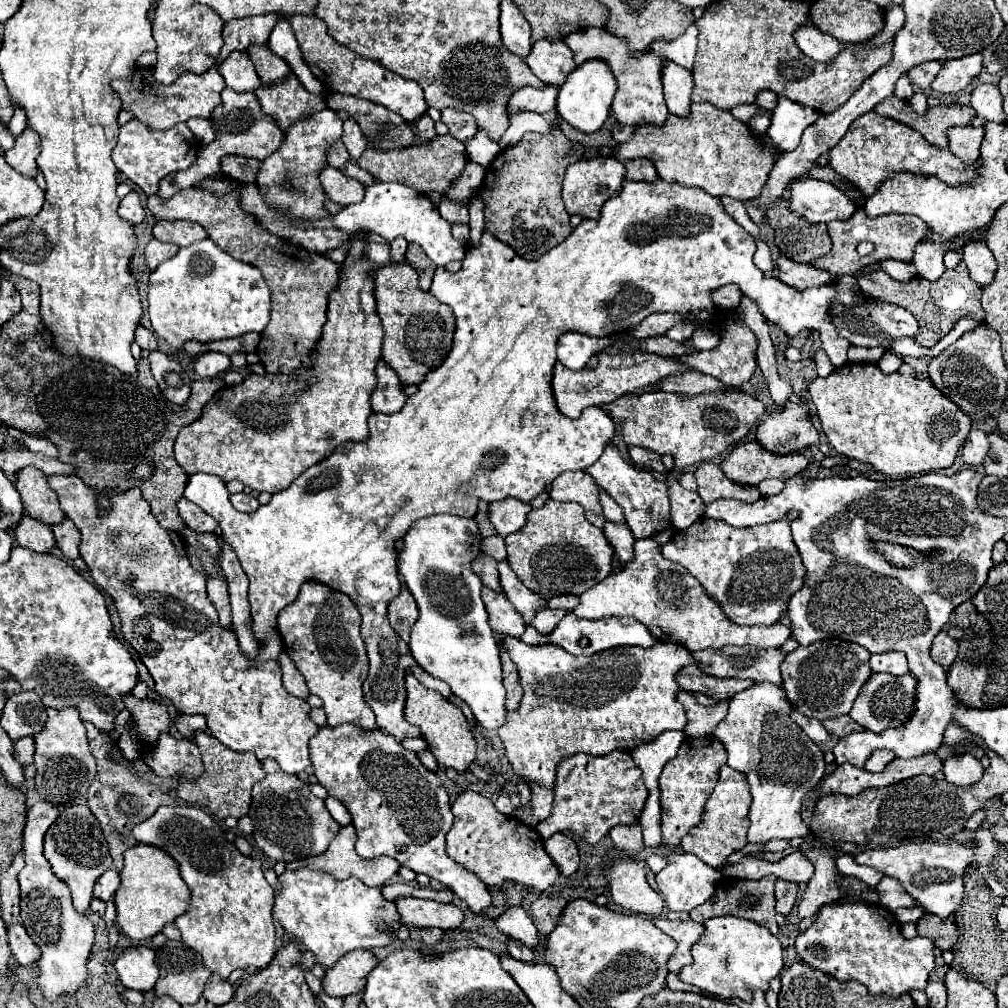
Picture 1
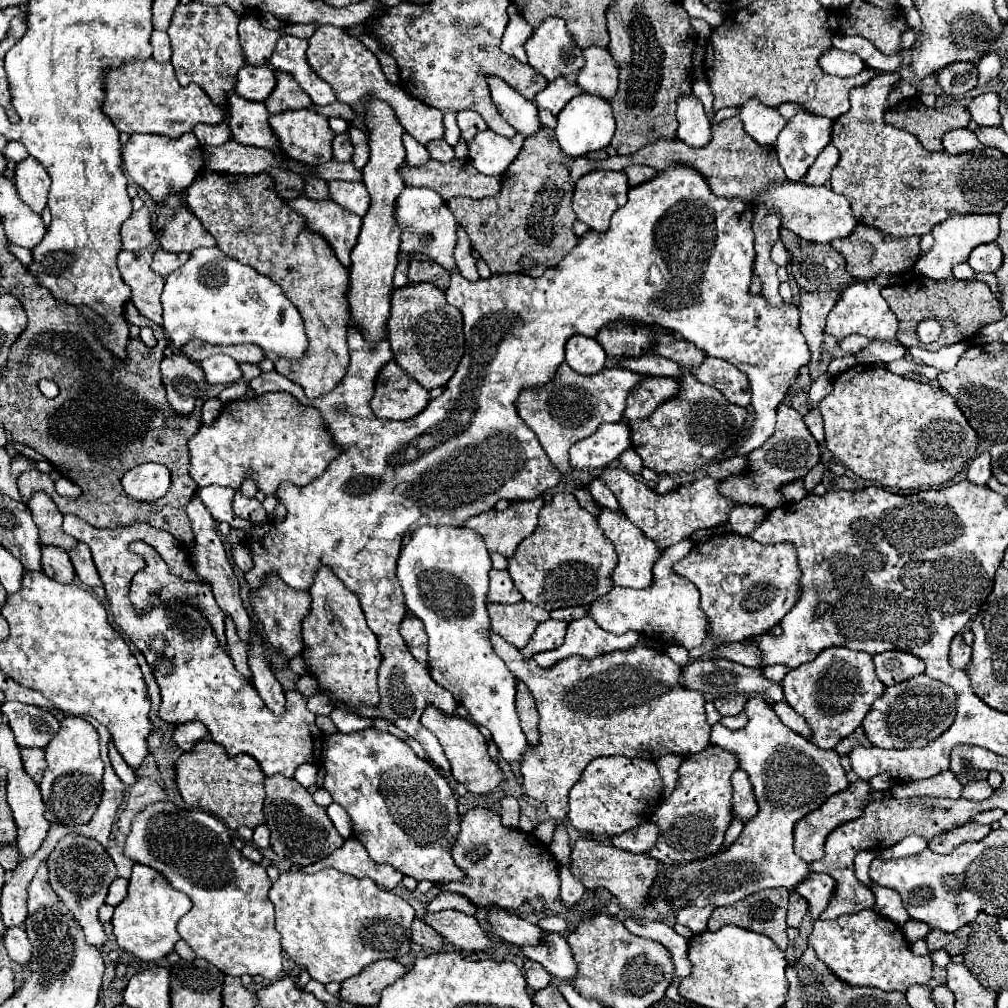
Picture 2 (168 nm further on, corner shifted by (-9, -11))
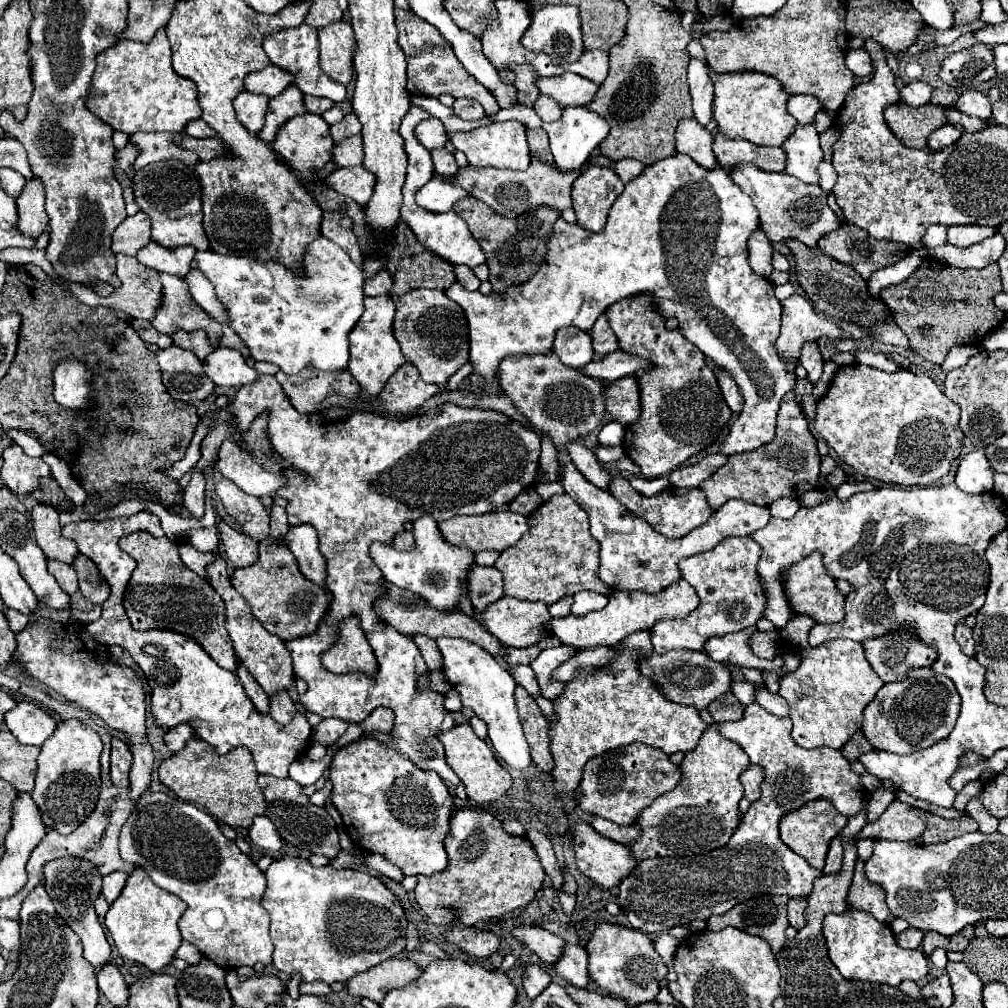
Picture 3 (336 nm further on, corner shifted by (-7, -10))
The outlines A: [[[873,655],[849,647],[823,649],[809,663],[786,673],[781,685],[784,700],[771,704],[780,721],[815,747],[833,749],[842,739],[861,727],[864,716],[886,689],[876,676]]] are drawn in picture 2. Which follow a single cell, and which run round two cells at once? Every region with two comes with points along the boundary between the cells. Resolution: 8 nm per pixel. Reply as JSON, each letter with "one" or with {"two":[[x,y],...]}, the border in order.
{"A":{"two":[[784,699],[805,720],[810,730],[809,740]]}}

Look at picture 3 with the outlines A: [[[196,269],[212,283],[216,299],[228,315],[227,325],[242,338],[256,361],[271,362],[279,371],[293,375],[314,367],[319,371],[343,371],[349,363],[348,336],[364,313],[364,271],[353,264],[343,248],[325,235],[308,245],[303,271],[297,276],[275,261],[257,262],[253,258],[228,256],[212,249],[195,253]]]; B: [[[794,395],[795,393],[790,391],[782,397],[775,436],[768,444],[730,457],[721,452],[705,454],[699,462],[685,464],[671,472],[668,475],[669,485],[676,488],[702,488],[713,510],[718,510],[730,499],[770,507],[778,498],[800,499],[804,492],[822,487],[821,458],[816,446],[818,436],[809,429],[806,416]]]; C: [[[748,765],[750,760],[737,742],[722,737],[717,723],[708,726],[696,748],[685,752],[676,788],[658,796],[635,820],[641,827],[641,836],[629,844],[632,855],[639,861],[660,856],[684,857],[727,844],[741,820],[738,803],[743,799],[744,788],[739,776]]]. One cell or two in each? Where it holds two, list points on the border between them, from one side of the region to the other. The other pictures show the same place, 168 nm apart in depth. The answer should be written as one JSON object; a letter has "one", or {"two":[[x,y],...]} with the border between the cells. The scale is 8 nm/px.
{"A":"one","B":{"two":[[729,457],[714,473],[699,486]]},"C":"one"}

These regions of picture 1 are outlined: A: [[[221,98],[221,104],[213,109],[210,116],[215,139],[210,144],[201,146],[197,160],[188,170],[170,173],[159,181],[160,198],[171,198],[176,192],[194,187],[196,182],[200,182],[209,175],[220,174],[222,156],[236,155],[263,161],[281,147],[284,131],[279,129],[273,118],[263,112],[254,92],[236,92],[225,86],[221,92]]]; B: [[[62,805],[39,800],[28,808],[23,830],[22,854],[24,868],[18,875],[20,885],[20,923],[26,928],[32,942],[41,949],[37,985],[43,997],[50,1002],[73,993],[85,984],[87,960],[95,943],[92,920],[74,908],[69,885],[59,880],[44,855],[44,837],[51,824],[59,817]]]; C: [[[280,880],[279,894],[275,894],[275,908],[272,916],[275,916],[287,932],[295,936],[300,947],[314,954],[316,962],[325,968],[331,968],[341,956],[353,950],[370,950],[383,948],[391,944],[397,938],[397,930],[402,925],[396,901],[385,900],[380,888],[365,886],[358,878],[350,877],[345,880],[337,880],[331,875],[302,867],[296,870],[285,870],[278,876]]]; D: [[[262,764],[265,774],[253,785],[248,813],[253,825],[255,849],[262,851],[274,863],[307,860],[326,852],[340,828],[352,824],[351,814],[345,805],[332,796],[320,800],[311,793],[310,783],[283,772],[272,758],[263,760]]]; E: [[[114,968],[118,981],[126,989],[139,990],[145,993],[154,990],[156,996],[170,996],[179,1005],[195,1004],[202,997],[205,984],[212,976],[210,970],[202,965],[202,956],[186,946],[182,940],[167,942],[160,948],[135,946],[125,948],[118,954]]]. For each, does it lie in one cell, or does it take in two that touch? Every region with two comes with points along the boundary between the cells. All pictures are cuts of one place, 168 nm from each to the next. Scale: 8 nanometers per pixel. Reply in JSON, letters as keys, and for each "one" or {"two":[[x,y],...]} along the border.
{"A":"one","B":"one","C":"one","D":{"two":[[324,800],[328,813],[342,826]]},"E":{"two":[[154,948],[154,961],[158,969],[158,977],[152,989]]}}

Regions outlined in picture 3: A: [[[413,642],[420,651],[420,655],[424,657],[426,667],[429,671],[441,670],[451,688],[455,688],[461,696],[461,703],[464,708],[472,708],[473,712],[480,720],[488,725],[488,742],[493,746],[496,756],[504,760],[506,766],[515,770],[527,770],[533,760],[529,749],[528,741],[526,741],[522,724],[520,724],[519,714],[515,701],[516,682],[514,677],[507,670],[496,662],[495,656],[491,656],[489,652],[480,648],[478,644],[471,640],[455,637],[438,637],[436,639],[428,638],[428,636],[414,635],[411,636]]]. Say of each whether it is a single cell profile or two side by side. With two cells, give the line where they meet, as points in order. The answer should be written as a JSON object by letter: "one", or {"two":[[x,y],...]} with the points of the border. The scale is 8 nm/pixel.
{"A":{"two":[[435,639],[435,644],[442,661],[441,669]]}}

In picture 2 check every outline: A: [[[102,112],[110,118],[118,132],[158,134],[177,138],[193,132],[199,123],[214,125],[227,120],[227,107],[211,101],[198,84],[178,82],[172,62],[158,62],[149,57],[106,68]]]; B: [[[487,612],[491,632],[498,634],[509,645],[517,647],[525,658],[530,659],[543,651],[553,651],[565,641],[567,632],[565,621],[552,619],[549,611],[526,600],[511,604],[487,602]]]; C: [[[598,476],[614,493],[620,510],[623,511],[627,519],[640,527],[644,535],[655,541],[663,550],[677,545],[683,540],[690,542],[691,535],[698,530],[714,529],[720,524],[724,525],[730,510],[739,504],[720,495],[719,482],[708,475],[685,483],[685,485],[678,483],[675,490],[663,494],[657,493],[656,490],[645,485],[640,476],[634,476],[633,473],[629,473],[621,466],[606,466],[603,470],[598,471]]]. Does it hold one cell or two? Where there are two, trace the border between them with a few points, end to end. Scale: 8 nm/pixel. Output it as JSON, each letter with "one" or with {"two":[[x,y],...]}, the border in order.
{"A":"one","B":{"two":[[551,618],[544,620],[535,629],[527,643],[519,649]]},"C":"one"}

